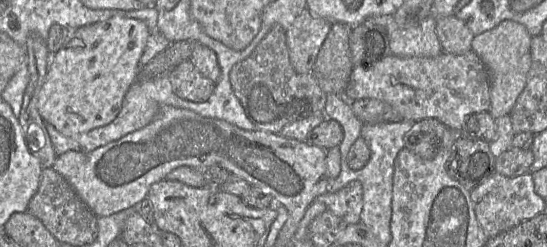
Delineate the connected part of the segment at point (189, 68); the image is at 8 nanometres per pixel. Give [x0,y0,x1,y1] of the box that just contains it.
[169,59,215,103]

